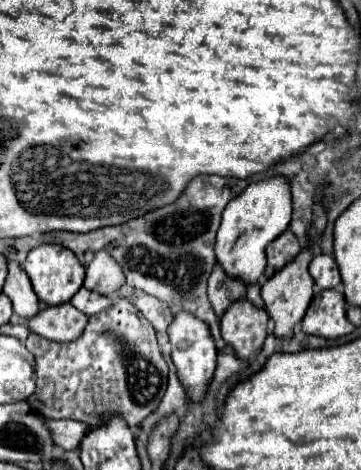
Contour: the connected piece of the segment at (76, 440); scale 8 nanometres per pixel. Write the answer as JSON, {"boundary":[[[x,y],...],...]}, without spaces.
{"boundary":[[[42,416],[42,422],[50,430],[54,444],[60,446],[62,450],[74,450],[76,444],[80,444],[80,436],[84,436],[84,432],[88,430],[84,422],[76,420],[52,420]]]}

